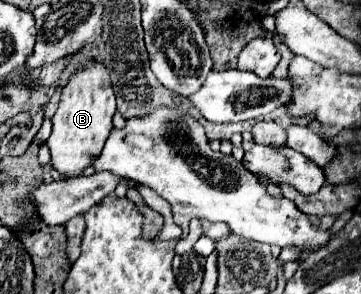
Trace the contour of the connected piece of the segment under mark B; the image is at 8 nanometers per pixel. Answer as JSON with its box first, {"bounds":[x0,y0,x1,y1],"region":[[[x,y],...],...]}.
{"bounds":[47,60,115,176],"region":[[[87,60],[77,72],[71,74],[61,88],[61,100],[57,114],[53,116],[53,132],[47,140],[51,148],[51,164],[55,170],[67,176],[79,176],[83,168],[91,164],[91,158],[103,150],[103,144],[113,128],[111,118],[115,114],[115,94],[111,88],[109,72],[99,60]]]}

